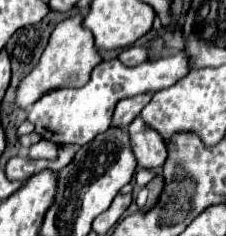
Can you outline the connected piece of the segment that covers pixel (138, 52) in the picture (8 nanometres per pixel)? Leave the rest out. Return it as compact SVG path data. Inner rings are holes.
M132 45L132 47L124 49L124 51L118 55L118 59L120 59L122 63L126 63L126 65L138 65L138 63L142 63L142 61L148 59L148 53L146 53L144 47Z

